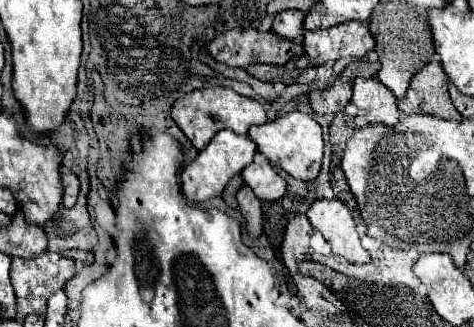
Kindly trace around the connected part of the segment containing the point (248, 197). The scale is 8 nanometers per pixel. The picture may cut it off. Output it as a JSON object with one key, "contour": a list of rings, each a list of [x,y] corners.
{"contour":[[[243,185],[237,193],[239,209],[247,221],[247,235],[251,239],[257,239],[263,233],[263,213],[261,213],[261,201],[253,195],[253,191]]]}

